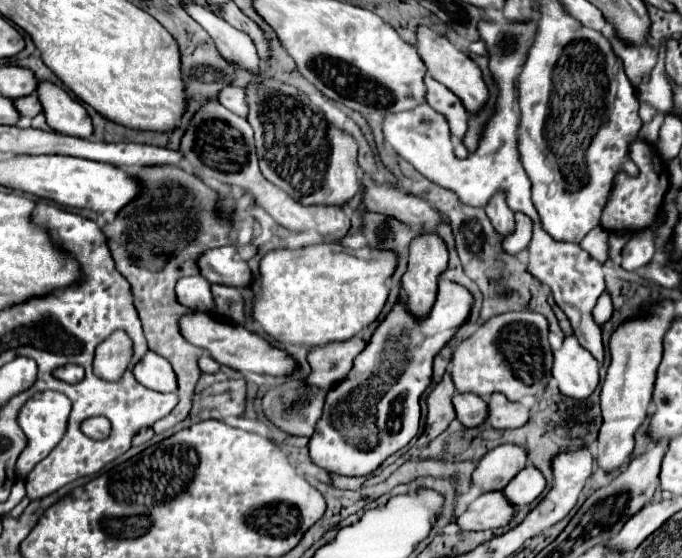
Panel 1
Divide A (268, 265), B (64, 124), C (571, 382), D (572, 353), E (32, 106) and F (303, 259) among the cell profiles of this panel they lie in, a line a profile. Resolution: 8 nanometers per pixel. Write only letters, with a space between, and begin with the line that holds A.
A F
B
C D
E

